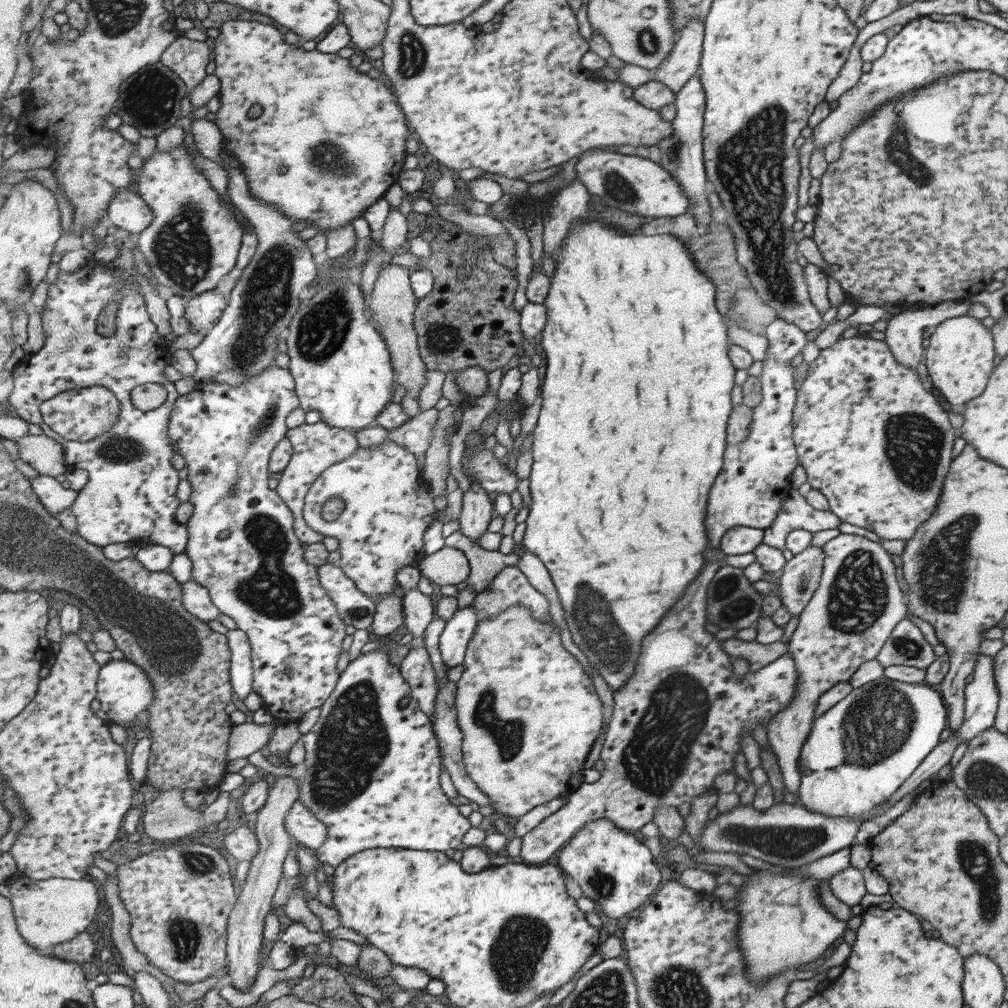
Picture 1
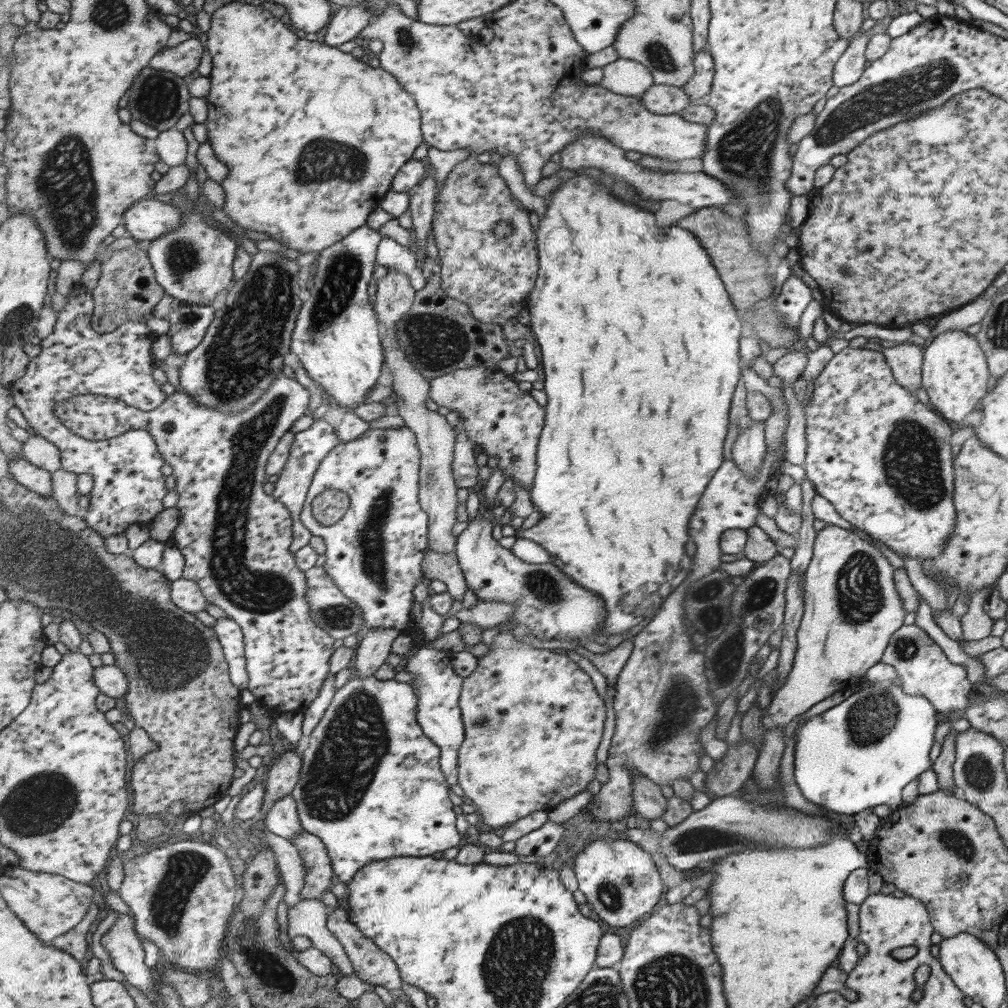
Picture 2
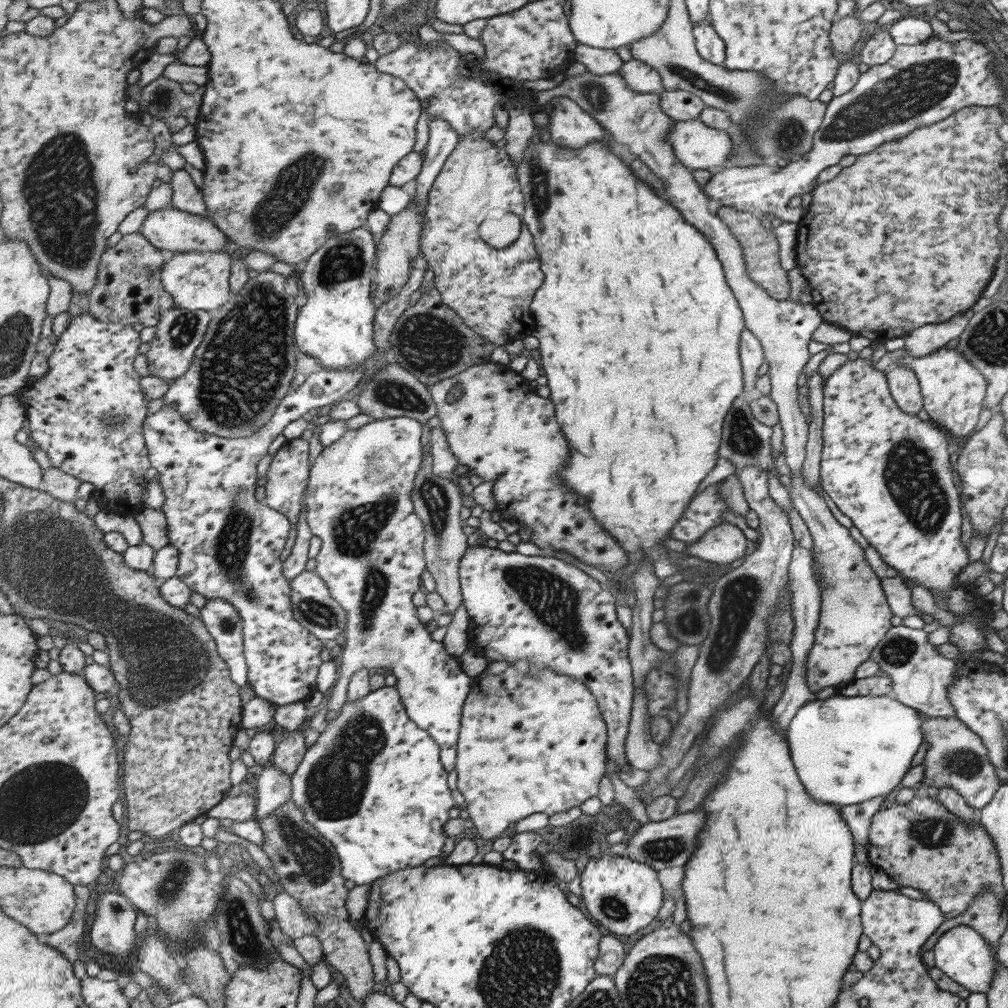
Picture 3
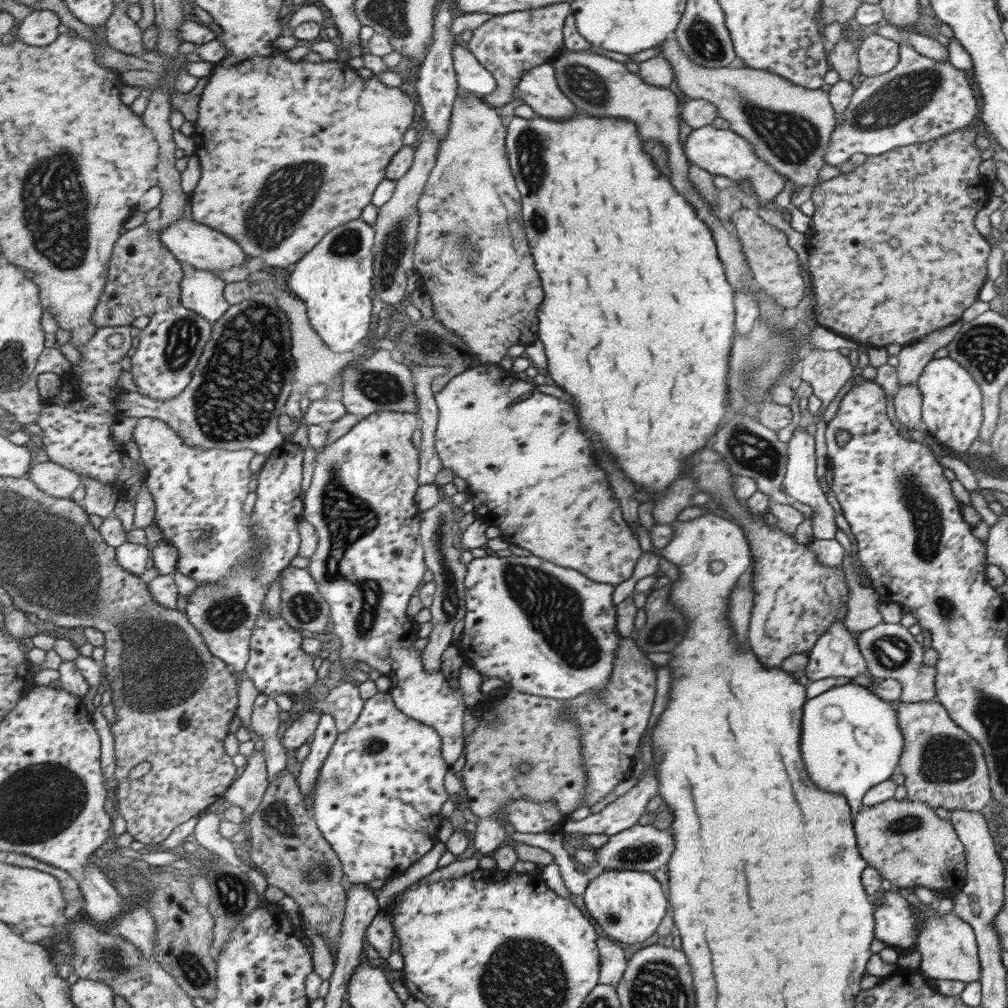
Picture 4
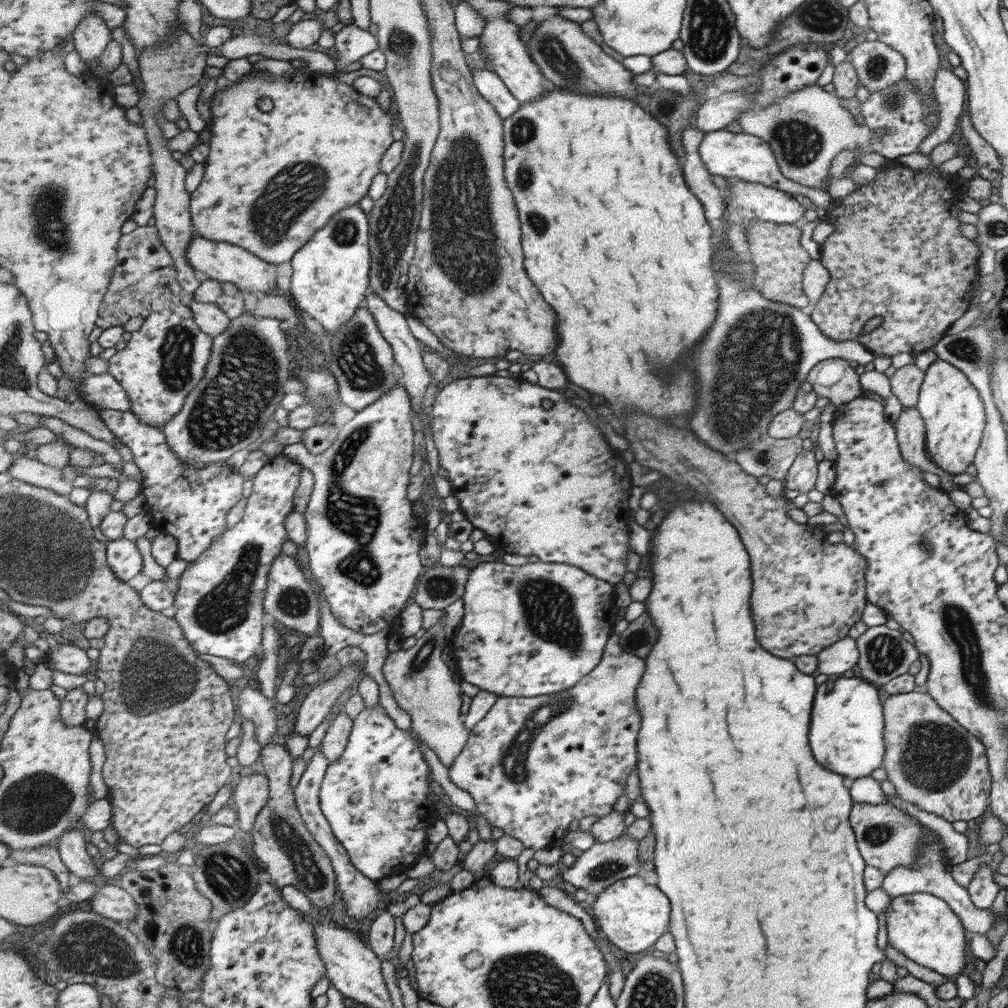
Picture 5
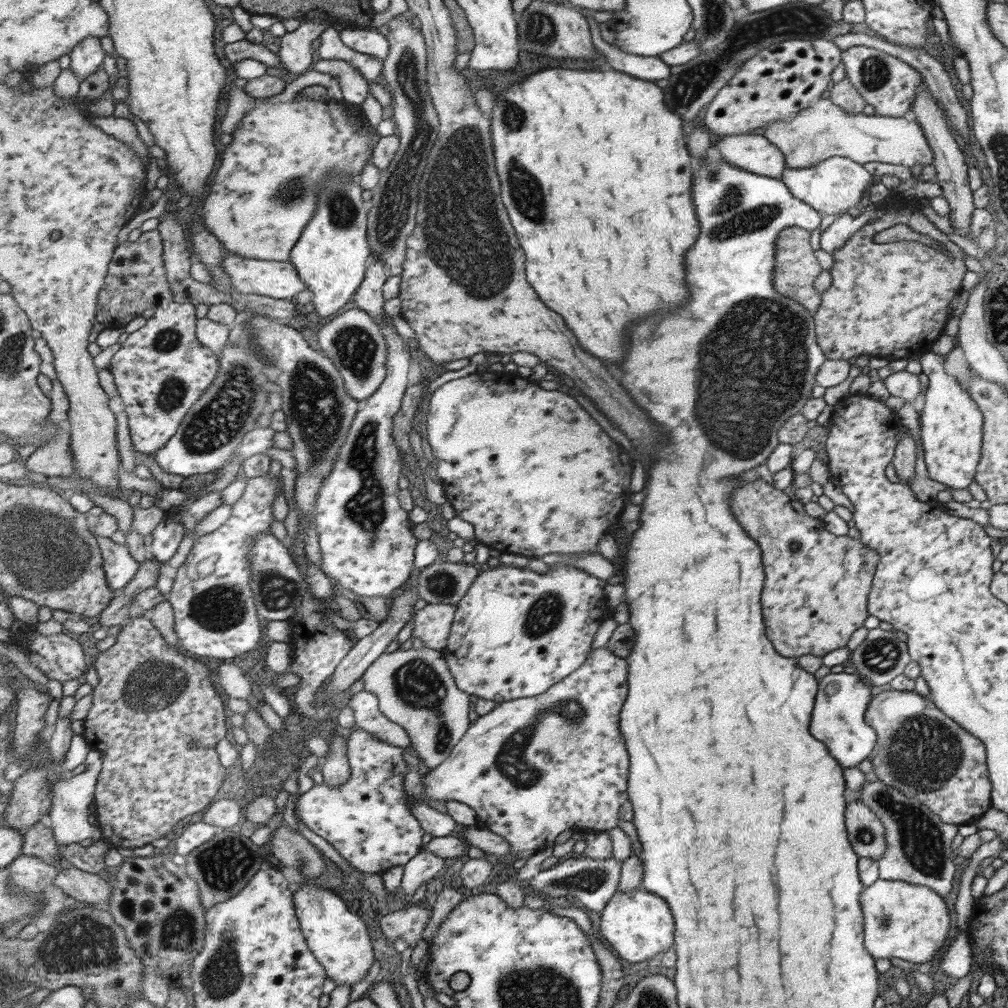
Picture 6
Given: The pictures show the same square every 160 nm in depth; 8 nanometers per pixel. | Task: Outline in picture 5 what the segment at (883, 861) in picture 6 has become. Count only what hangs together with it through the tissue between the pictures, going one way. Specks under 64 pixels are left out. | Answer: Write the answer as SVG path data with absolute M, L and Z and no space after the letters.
M927 839L918 846L918 858L917 863L921 865L921 868L917 868L917 870L909 870L909 868L903 868L903 866L893 868L893 870L884 874L880 889L884 890L889 898L900 894L918 892L935 895L952 910L952 913L961 921L965 930L985 936L986 932L991 928L994 918L989 913L989 909L976 909L966 890L953 880L950 870L947 870L947 866L941 860L940 846Z

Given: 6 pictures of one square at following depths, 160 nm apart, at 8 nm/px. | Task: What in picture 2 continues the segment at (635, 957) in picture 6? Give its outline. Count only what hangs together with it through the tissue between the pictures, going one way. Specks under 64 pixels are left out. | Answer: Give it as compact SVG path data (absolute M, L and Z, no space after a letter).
M597 839L575 857L574 870L580 882L579 889L586 894L588 904L598 918L611 927L625 928L639 920L643 921L663 898L664 875L659 873L649 849L648 845L639 847L630 840Z

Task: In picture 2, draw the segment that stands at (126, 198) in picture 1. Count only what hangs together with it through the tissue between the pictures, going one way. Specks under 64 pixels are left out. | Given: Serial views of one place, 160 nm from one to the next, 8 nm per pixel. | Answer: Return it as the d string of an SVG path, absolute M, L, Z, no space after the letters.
M153 199L141 200L126 212L125 226L130 236L151 243L180 228L182 220L181 210L171 204Z

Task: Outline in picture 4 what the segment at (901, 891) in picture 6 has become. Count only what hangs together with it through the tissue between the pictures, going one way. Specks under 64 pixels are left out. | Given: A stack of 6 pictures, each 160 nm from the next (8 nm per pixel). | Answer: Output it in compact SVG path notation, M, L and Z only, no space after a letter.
M914 893L904 898L920 918L920 927L914 940L913 950L919 952L918 969L927 979L959 980L973 982L980 980L980 964L977 956L976 940L972 928L952 912L938 915L932 904L923 904Z

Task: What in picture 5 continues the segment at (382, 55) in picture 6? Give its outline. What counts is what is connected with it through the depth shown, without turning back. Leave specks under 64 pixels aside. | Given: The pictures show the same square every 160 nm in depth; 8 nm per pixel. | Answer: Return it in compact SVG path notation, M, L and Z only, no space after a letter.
M352 24L336 34L335 48L338 53L336 65L340 71L375 52L380 48L380 42L369 34L368 29L362 30Z

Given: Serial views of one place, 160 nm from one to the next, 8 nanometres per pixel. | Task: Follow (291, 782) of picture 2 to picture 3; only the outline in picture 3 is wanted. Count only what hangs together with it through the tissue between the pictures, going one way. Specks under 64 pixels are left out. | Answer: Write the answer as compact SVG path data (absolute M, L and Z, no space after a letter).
M297 731L283 739L276 748L272 764L287 774L295 774L308 751L305 734Z

